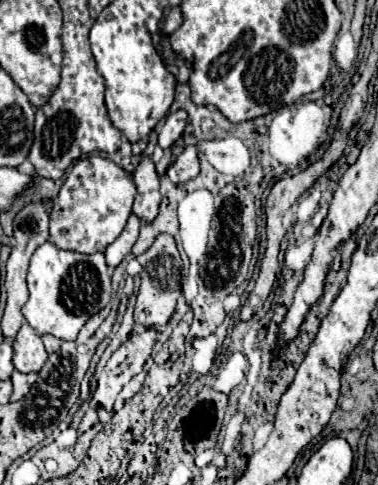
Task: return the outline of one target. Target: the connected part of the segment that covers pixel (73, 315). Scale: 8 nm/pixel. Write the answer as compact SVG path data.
M45 242L35 250L27 274L27 286L29 300L23 306L25 320L39 336L53 334L59 340L75 340L83 324L101 312L111 298L111 278L101 252L91 256L65 252L51 242Z

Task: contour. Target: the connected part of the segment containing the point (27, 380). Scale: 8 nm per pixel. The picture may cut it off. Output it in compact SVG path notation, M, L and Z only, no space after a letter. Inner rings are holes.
M13 372L11 380L13 380L13 396L11 400L21 400L23 396L27 396L27 392L31 390L31 386L37 382L37 374L21 374L21 372Z

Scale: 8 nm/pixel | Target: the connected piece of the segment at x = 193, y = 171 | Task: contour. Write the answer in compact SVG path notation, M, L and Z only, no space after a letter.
M187 146L183 154L175 160L175 164L167 170L167 178L171 182L187 182L199 174L199 148Z

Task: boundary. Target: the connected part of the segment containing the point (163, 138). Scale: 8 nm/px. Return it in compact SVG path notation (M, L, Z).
M177 110L177 112L169 114L161 132L159 132L159 146L163 150L171 148L183 136L185 126L187 126L187 112L185 110Z

